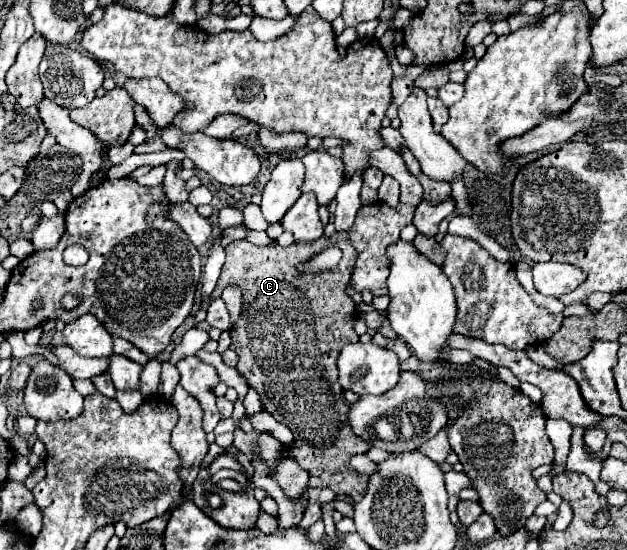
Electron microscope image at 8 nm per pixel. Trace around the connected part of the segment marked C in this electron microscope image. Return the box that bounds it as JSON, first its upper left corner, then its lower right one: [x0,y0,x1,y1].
[212,232,370,500]

